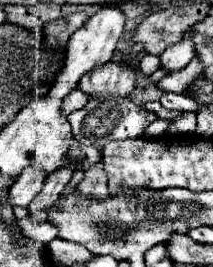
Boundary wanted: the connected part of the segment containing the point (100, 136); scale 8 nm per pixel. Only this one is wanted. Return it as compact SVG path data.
M97 94L91 96L87 106L81 110L69 114L69 122L73 126L73 136L83 146L93 146L97 150L103 150L105 144L113 140L125 140L125 138L141 138L145 136L147 126L157 118L155 112L143 110L139 104L135 104L131 98L111 98L111 94Z

